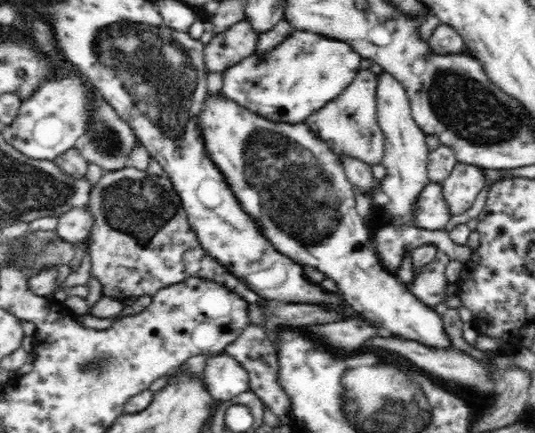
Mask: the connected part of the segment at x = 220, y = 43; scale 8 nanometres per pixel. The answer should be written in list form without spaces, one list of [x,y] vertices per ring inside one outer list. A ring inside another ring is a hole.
[[[247,17],[217,33],[204,46],[207,70],[221,74],[226,66],[237,64],[250,53],[255,53],[259,35],[257,31],[253,31],[253,25]]]

